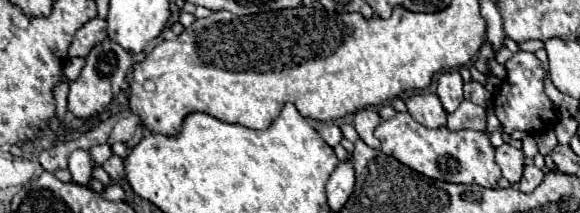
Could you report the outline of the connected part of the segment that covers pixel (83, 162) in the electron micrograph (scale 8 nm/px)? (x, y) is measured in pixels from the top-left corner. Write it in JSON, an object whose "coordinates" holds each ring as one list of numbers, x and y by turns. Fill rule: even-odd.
{"coordinates":[[78,149,68,159,68,171,72,173,72,181,78,185,90,185,94,169,94,159,86,149]]}

